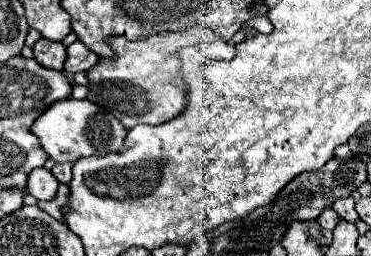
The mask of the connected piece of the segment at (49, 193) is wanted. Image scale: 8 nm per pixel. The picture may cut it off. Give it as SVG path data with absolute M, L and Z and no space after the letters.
M36 168L30 172L26 188L36 200L52 200L58 190L58 180L54 178L54 174L50 170Z

